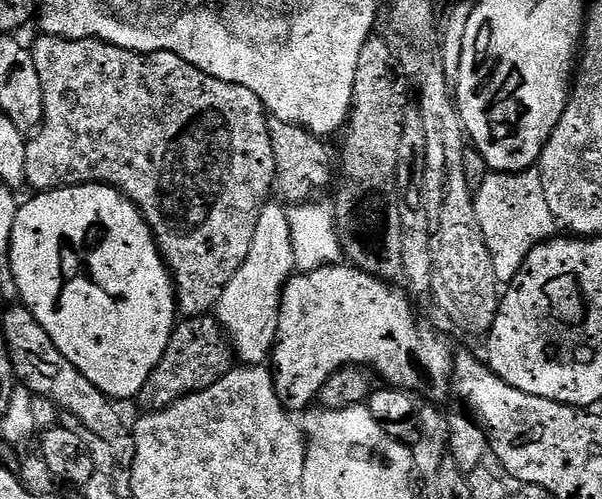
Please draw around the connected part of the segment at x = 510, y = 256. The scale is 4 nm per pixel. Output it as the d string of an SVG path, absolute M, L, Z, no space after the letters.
M537 170L528 172L493 172L481 184L481 189L476 189L474 198L474 212L477 215L478 226L481 228L482 238L491 252L491 259L495 264L495 274L501 286L509 286L520 277L521 268L525 259L531 254L533 248L550 239L553 231L558 231L559 225L551 214L551 206L547 206L547 198L543 194L541 173Z

